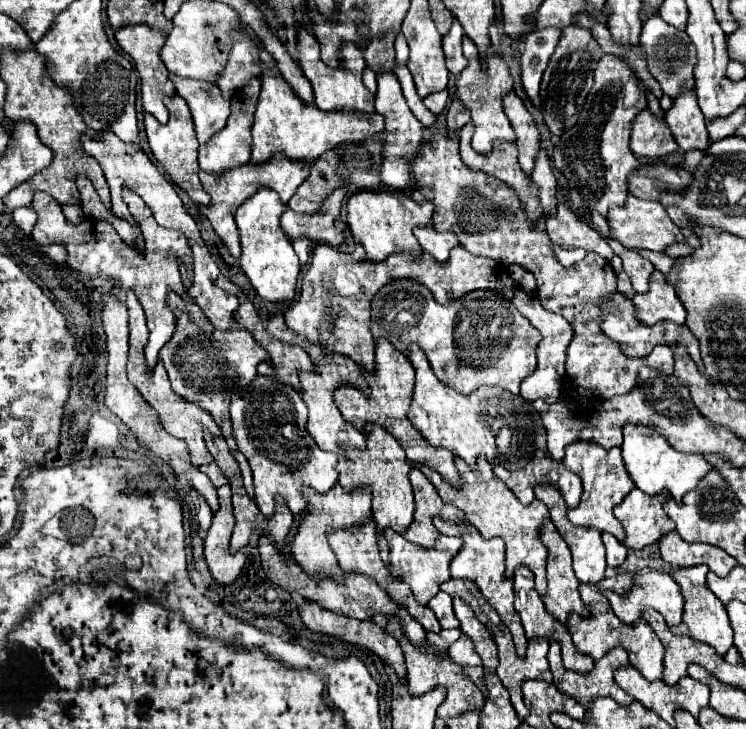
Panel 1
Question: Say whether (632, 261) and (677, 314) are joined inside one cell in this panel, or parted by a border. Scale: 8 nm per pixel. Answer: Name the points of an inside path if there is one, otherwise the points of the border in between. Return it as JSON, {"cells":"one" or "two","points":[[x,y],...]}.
{"cells":"two","points":[[636,292],[646,293],[649,290],[651,275],[653,274],[653,271],[656,270]]}

